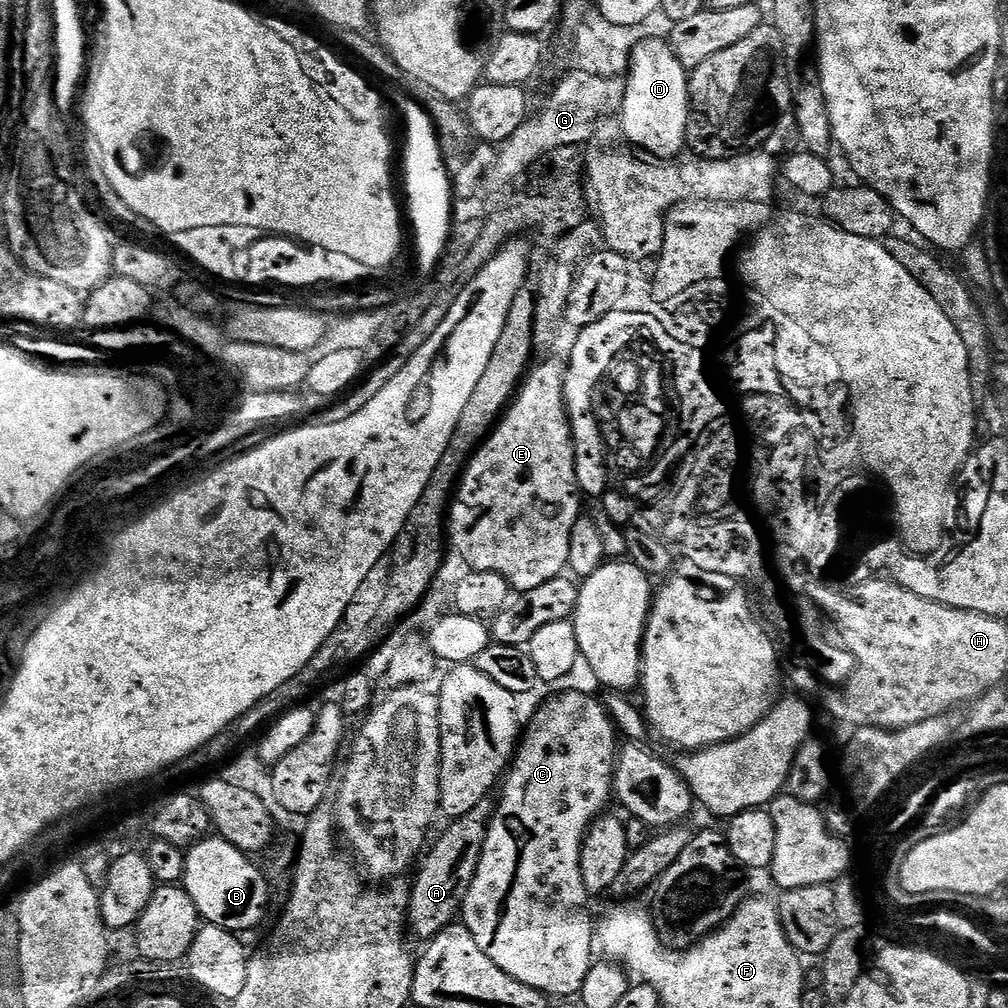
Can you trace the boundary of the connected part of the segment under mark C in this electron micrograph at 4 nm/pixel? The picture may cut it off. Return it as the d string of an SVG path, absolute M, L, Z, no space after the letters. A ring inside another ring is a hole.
M560 692L553 700L545 699L537 708L530 723L523 729L518 741L518 747L510 761L510 767L503 777L498 788L500 801L495 801L492 809L492 819L488 821L486 830L486 842L482 846L482 858L478 858L478 868L474 870L474 880L470 882L470 890L466 890L466 898L462 909L462 922L470 934L474 934L474 942L478 942L482 954L494 962L510 978L530 986L534 990L543 992L549 998L555 996L573 996L579 993L587 972L593 966L592 948L594 952L594 916L588 909L590 897L586 886L582 882L582 870L580 869L580 851L584 848L584 838L588 835L588 830L592 826L593 820L600 819L605 815L608 799L611 801L614 796L612 777L616 767L616 757L618 755L618 732L613 725L613 720L599 699L587 696L584 692Z

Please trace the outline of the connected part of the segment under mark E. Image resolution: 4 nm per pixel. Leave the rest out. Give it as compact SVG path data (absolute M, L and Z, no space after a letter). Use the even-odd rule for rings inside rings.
M548 360L531 369L525 375L510 407L503 413L502 419L495 425L494 431L485 439L484 443L476 449L469 459L454 492L454 499L450 504L450 511L446 516L446 528L450 533L450 544L456 547L456 552L468 563L467 567L473 572L493 572L506 578L509 589L517 593L529 592L542 582L550 582L556 576L565 575L570 558L570 534L574 530L576 521L581 519L580 500L581 493L576 487L576 467L574 466L574 450L572 446L572 428L568 425L568 410L564 406L564 368L556 360Z

